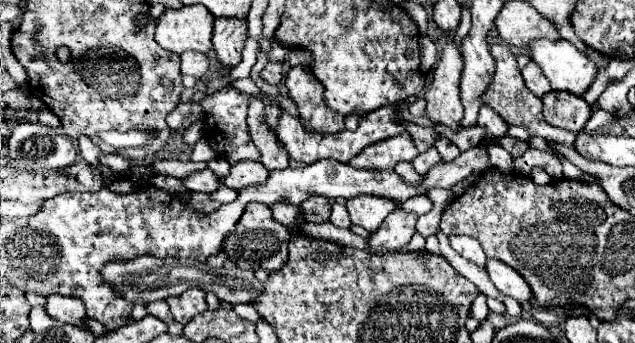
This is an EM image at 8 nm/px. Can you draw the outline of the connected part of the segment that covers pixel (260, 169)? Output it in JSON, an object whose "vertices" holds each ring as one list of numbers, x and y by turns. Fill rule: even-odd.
{"vertices":[[244,160,244,162,238,162,230,168,230,174,224,180,224,184,228,188,242,190,242,188,252,186,252,184,264,184,264,180,268,180,268,174,270,172,260,162]]}

